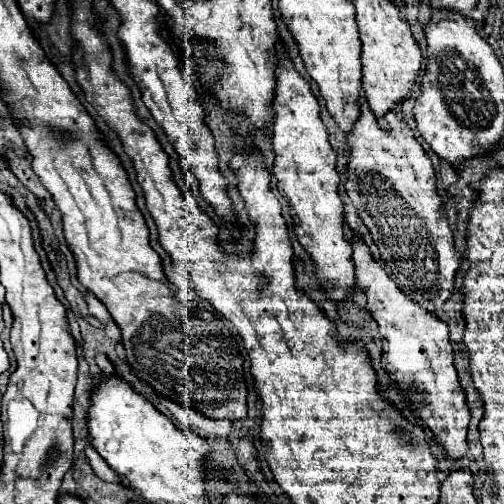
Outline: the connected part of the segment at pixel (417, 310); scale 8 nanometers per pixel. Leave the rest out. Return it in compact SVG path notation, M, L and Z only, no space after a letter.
M353 234L349 240L353 248L353 266L355 266L355 280L357 286L367 296L367 308L373 314L373 318L379 324L381 340L383 340L383 368L391 374L393 382L399 384L399 388L405 392L405 398L409 400L409 408L415 412L415 418L423 420L427 428L433 430L439 444L443 444L449 458L461 458L467 452L467 426L469 426L469 408L465 404L465 392L459 386L457 372L453 366L453 350L447 338L447 324L441 322L435 314L423 310L415 300L411 300L403 290L397 288L397 284L387 276L387 272L373 260L369 246L363 242L359 234Z

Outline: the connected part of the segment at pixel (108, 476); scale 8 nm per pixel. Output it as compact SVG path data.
M87 442L84 448L85 456L95 471L95 474L106 482L122 483L120 476L99 456L96 450Z

